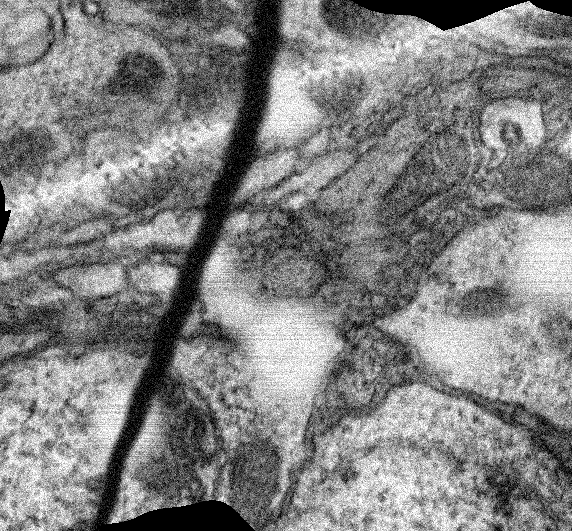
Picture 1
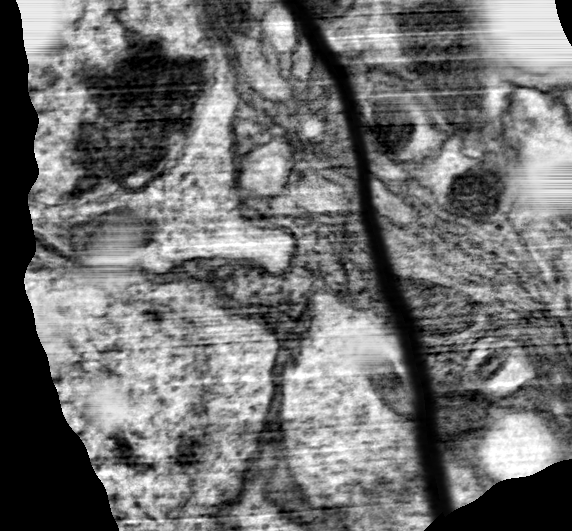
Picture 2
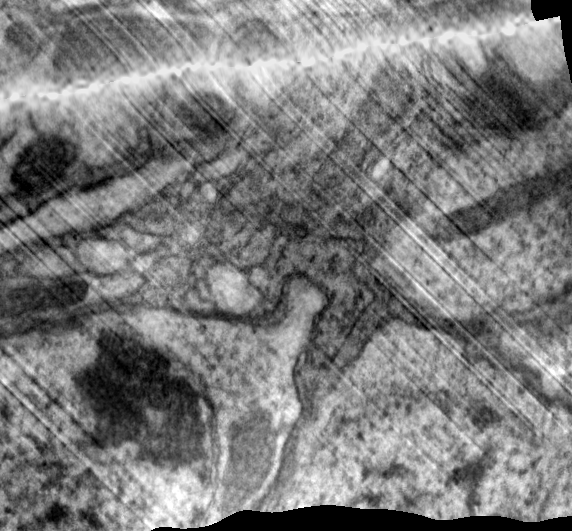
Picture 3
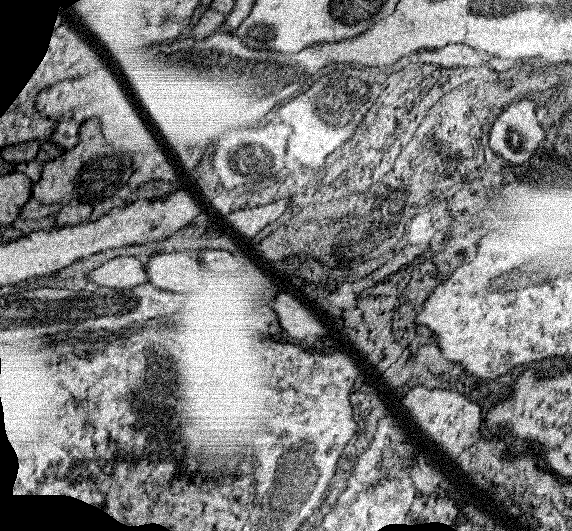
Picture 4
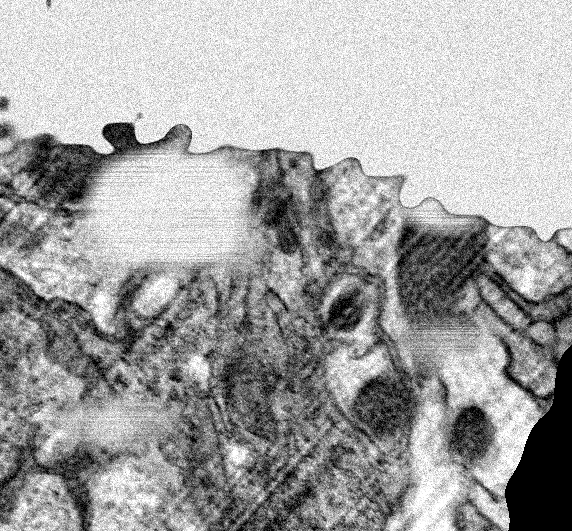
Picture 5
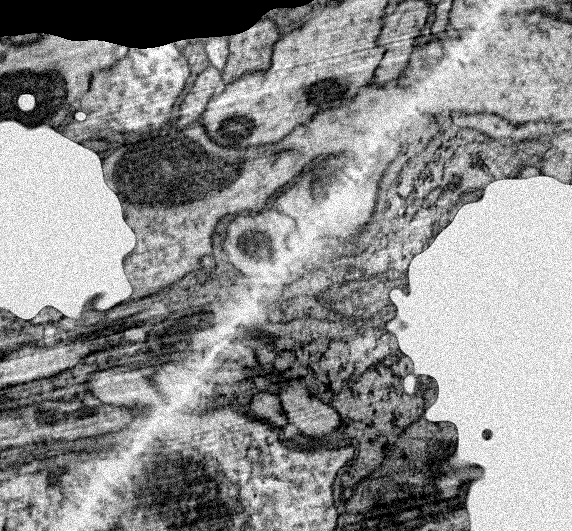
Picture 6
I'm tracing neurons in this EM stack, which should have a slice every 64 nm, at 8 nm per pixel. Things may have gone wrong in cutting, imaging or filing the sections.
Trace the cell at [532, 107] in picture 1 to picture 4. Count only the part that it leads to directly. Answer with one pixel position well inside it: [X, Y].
[516, 136]

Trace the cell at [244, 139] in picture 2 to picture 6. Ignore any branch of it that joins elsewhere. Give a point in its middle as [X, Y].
[267, 406]

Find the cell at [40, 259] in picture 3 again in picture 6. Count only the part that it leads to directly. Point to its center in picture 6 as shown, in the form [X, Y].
[127, 388]

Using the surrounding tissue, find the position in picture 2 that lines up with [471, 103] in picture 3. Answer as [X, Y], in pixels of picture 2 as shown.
[449, 395]

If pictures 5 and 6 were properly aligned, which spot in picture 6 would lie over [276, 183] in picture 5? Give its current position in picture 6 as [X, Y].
[145, 345]

